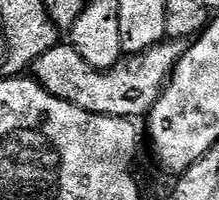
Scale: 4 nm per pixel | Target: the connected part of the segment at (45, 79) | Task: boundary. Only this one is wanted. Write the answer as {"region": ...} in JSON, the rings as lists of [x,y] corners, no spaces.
{"region":[[[163,41],[151,51],[126,55],[111,71],[101,71],[88,65],[74,47],[59,45],[38,58],[32,68],[32,78],[52,93],[52,97],[60,97],[60,101],[68,101],[88,113],[137,120],[138,115],[149,116],[186,48],[182,41]]]}

